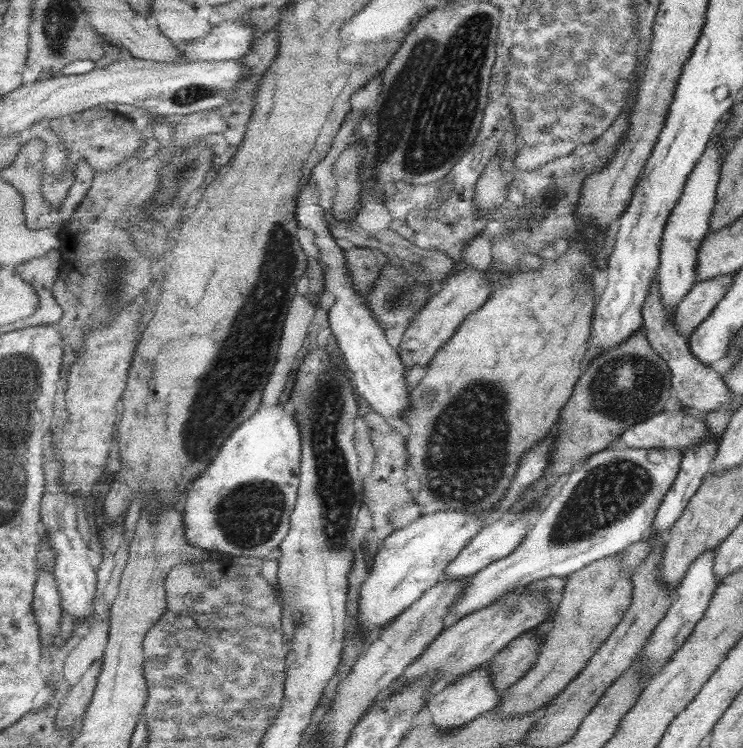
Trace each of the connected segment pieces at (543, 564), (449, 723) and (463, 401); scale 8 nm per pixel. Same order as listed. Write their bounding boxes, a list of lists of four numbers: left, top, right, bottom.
[[451,442,682,621],[425,662,500,730],[405,242,596,516]]

